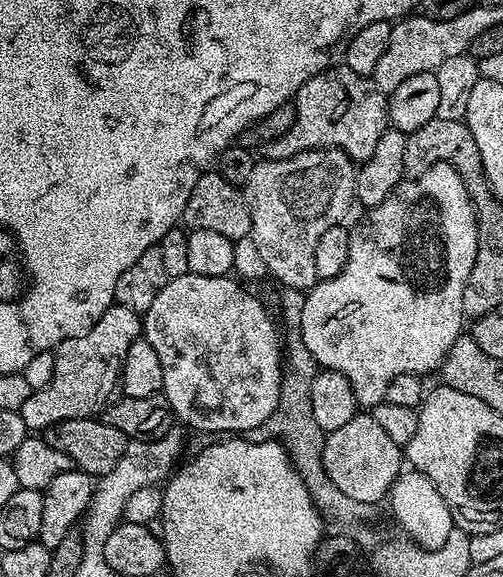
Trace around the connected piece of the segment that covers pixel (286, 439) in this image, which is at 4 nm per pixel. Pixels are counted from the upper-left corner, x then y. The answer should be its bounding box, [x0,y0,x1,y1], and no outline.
[257,374,367,522]

